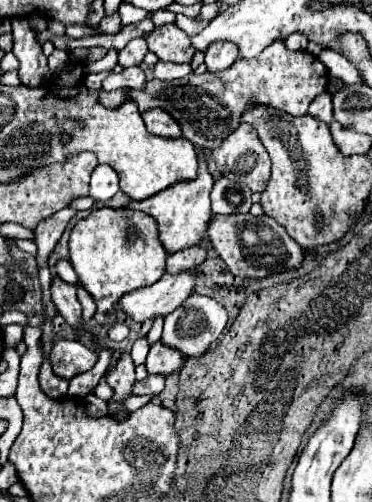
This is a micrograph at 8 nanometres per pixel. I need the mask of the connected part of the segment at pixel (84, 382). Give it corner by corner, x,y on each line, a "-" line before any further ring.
102,350
100,352
100,360
96,362
96,366
86,372
86,374
80,374
80,376
74,376
70,380
70,388
68,388
68,396
74,396
74,398
84,398
88,394
94,392
94,388
98,386
98,380
102,378
102,374
106,372
108,364
110,364
110,358
112,358
112,352
110,350

